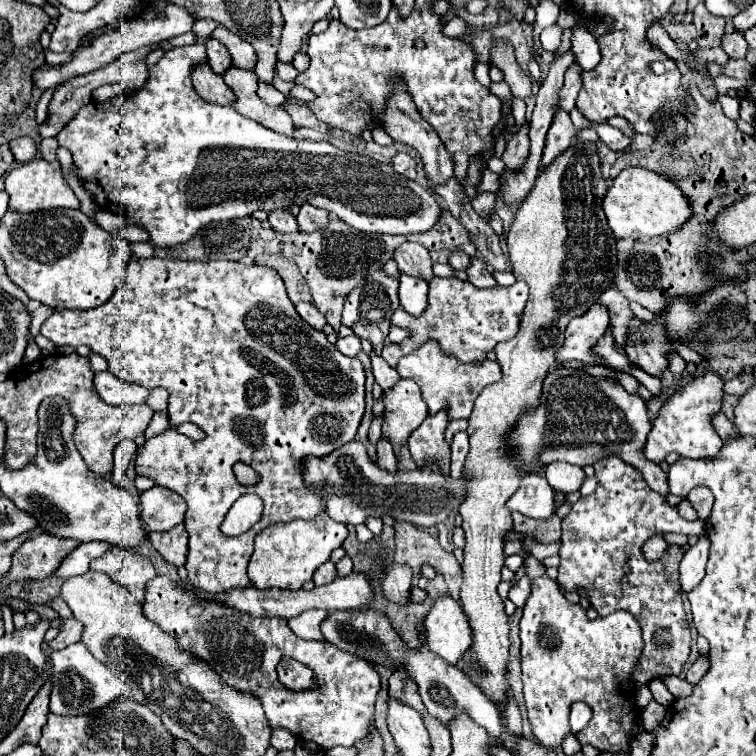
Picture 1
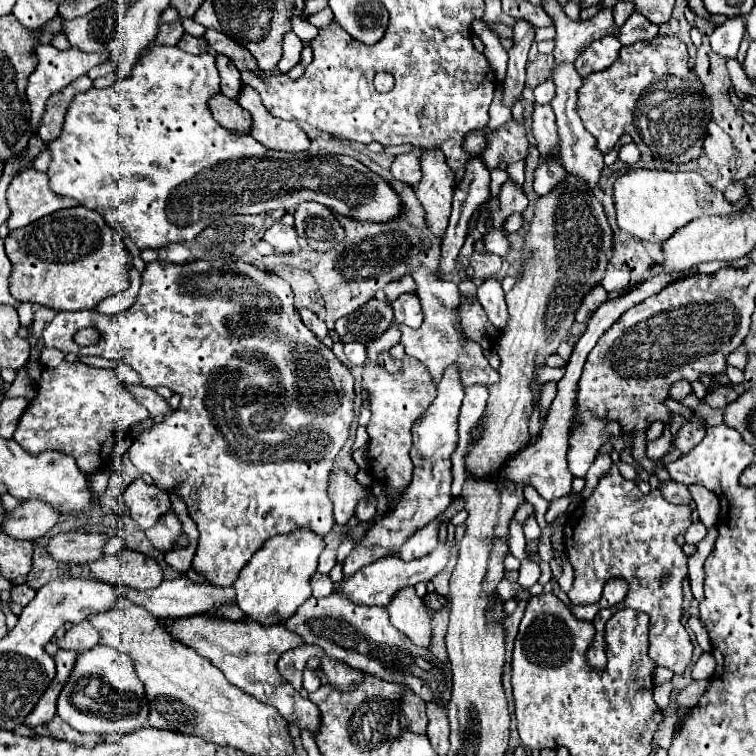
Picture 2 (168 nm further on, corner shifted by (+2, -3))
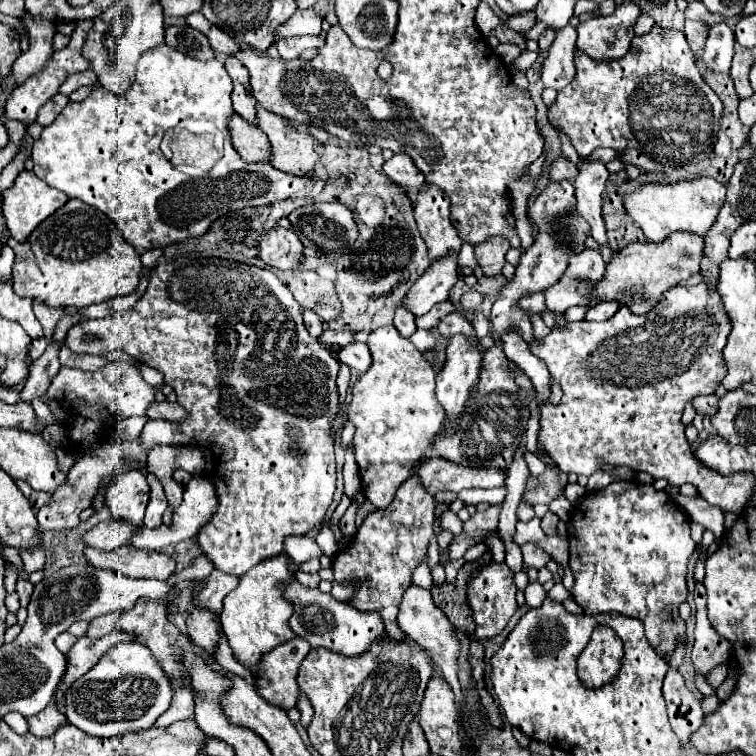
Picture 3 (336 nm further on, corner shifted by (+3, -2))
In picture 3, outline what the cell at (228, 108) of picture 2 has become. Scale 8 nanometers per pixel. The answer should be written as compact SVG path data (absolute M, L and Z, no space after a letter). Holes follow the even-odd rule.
M239 114L229 118L229 134L235 150L239 150L243 160L269 160L269 140L257 126L249 126L249 122L245 122Z

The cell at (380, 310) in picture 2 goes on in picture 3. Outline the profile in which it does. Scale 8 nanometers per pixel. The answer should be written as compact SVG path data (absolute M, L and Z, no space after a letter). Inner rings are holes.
M325 330L323 334L321 334L321 342L323 344L339 344L339 346L345 346L345 344L349 344L349 342L353 342L355 340L355 332L351 332L351 330Z

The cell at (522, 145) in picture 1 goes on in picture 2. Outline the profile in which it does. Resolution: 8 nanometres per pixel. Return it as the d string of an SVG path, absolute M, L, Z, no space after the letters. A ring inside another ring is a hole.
M508 179L508 181L502 185L502 191L500 191L500 209L490 213L492 225L494 225L498 231L502 231L504 235L508 235L508 231L504 229L506 217L512 215L514 211L524 211L526 207L528 207L526 195L514 185L514 181Z

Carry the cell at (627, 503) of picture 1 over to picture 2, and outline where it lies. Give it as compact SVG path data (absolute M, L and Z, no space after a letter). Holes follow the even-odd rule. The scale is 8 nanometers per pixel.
M612 465L610 473L600 479L596 489L588 499L584 499L578 509L574 509L564 525L564 545L566 555L574 567L574 585L568 591L568 599L576 605L598 603L602 597L602 587L610 579L624 579L632 585L632 591L624 597L622 603L614 605L612 611L620 607L632 607L636 611L644 611L650 617L650 657L656 665L668 667L674 673L684 673L684 669L692 661L692 641L686 633L682 619L682 581L688 573L688 555L676 543L676 535L684 535L692 525L692 509L682 505L668 503L658 489L652 489L644 495L634 481L628 481L620 475L618 467Z

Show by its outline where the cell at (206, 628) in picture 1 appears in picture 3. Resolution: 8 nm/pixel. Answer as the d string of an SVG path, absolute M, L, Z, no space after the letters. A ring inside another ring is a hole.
M301 638L275 646L265 658L261 658L261 674L253 674L255 690L273 706L283 710L295 708L301 696L295 678L307 652L309 644Z

